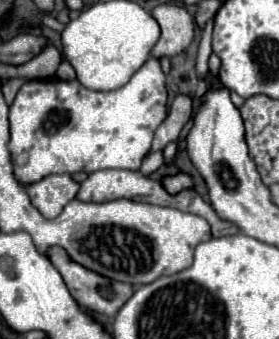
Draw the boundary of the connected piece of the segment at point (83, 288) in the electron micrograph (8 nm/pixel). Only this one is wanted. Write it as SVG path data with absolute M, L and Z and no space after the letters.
M52 247L48 255L54 267L64 277L72 297L84 309L94 311L100 317L114 317L120 311L122 303L126 303L126 299L130 299L130 295L134 293L134 287L130 283L112 281L78 263L72 263L60 247Z

